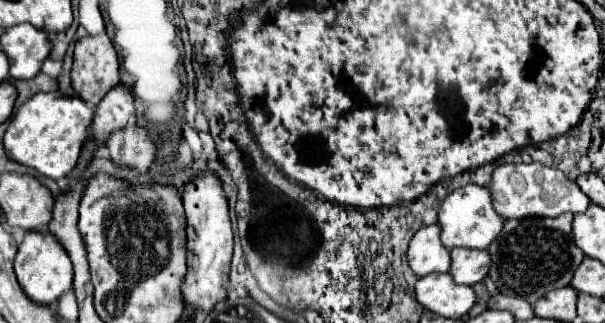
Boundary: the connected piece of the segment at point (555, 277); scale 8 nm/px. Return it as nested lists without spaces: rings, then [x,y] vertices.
[[[564,213],[554,219],[506,221],[502,233],[488,247],[492,257],[490,279],[502,295],[518,295],[534,305],[546,291],[570,285],[574,269],[584,259],[584,253],[572,241],[572,217],[572,213]]]

